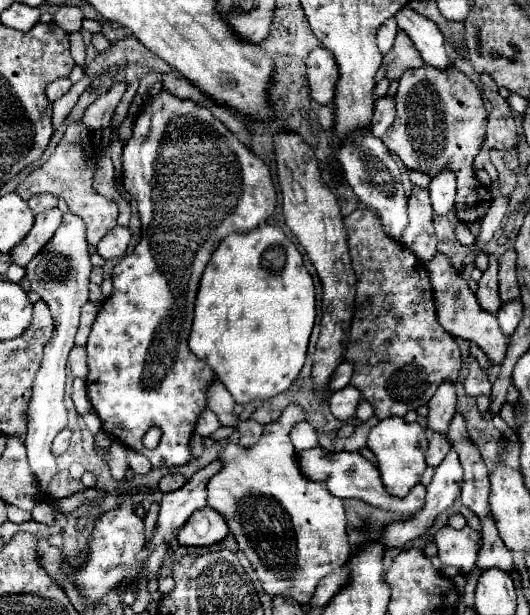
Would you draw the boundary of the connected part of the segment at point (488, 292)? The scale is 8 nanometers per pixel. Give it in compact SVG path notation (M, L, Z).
M490 256L490 266L488 270L482 274L482 280L478 282L478 292L476 298L480 302L480 306L486 312L498 314L502 302L498 298L498 258Z

